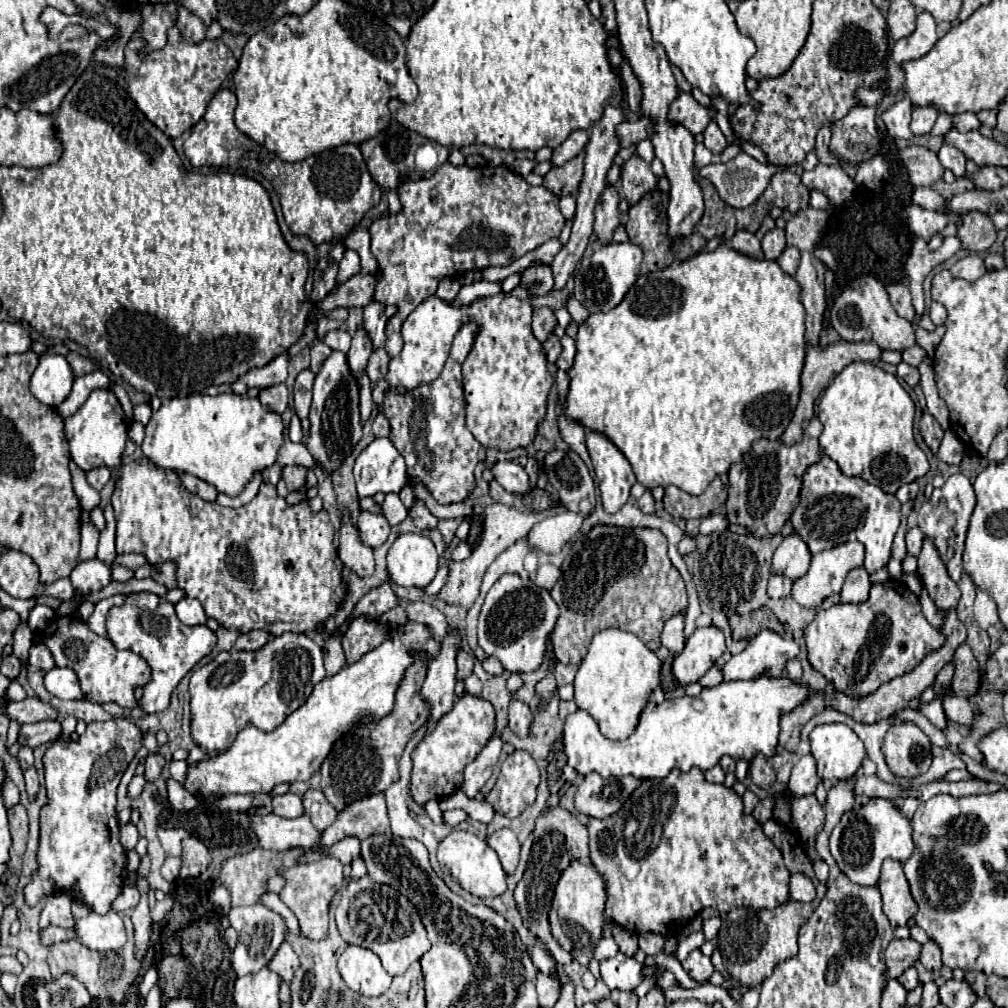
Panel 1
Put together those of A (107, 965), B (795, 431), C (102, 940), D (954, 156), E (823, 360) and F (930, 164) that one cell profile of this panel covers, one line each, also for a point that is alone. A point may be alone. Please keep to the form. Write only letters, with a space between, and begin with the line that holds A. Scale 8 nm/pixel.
A
B E
C
D
F

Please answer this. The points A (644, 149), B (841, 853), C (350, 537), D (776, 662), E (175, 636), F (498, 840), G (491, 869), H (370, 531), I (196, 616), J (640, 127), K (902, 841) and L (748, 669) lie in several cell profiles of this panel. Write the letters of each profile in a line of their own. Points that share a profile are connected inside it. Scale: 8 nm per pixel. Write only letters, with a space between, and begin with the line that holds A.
A
B K
C
D L
E
F
G
H
I
J

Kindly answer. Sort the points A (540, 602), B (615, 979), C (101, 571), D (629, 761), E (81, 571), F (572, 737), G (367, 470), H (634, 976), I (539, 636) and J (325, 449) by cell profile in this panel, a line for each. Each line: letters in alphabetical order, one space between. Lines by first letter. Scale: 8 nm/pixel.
A I
B H
C E
D F
G
J

